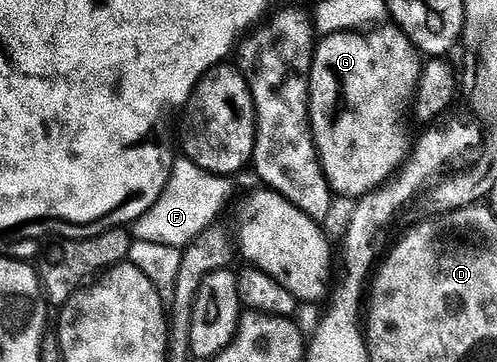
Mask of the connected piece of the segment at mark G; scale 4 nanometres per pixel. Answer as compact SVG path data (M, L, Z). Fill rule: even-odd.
M386 24L373 32L343 32L341 34L325 35L314 47L314 63L310 69L310 127L314 133L314 143L318 149L318 159L322 161L322 171L328 180L333 193L346 198L357 200L366 194L373 193L384 183L395 175L396 169L404 162L412 149L412 137L410 130L402 123L401 106L411 101L415 93L418 82L421 80L423 63L420 59L419 51L411 44L410 37L402 33L393 25Z

